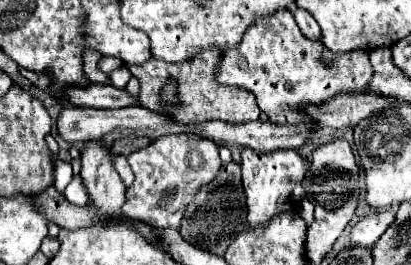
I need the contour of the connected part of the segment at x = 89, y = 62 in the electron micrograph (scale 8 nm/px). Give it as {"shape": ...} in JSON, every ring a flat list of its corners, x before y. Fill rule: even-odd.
{"shape":[[84,51,84,71,86,71,86,77,90,79,90,83,106,83,108,81,108,75,98,71,98,61,100,61,100,53,98,51]]}

